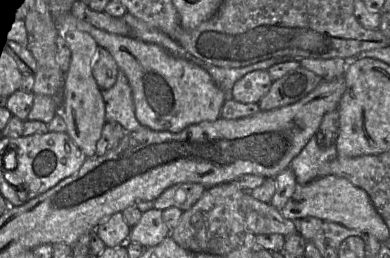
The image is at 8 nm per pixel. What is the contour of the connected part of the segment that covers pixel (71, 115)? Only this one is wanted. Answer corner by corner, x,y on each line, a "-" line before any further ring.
59,30
59,36
65,39
71,50
70,66
68,71
64,73
62,103
59,106
59,113
67,124
66,133
77,147
87,158
95,157
97,142
107,123
102,89
96,83
92,73
92,65
100,47
92,36
83,31

